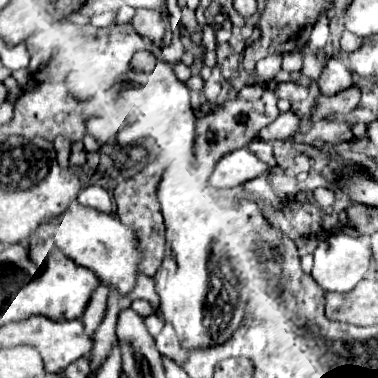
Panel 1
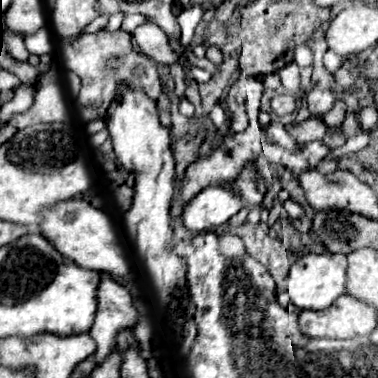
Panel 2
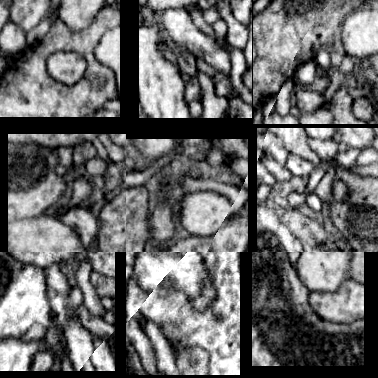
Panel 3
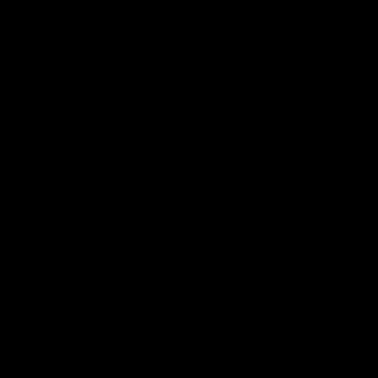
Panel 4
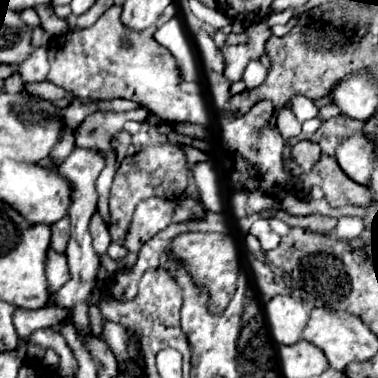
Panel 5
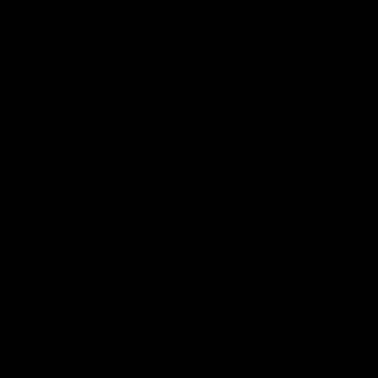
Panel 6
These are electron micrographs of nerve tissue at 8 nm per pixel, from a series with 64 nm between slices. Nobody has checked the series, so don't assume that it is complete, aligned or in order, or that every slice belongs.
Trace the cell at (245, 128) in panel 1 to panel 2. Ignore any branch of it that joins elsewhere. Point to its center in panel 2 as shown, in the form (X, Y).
(229, 158)

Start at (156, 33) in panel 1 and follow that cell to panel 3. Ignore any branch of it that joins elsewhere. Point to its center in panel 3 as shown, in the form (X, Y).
(177, 22)

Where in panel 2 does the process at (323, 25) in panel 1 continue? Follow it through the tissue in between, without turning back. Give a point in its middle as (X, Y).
(304, 57)

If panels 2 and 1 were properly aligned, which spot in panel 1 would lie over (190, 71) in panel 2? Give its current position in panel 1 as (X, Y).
(208, 33)

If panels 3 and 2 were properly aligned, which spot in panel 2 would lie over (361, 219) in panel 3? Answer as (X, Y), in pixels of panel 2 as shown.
(332, 223)

